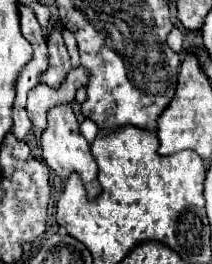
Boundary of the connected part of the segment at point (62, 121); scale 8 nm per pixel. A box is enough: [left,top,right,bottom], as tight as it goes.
[40,102,102,198]

